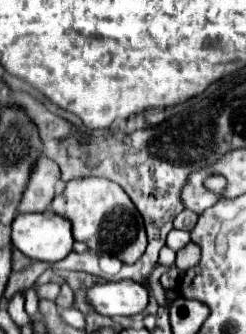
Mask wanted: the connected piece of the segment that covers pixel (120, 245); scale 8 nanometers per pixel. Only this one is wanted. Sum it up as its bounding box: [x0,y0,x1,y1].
[52,177,146,263]

